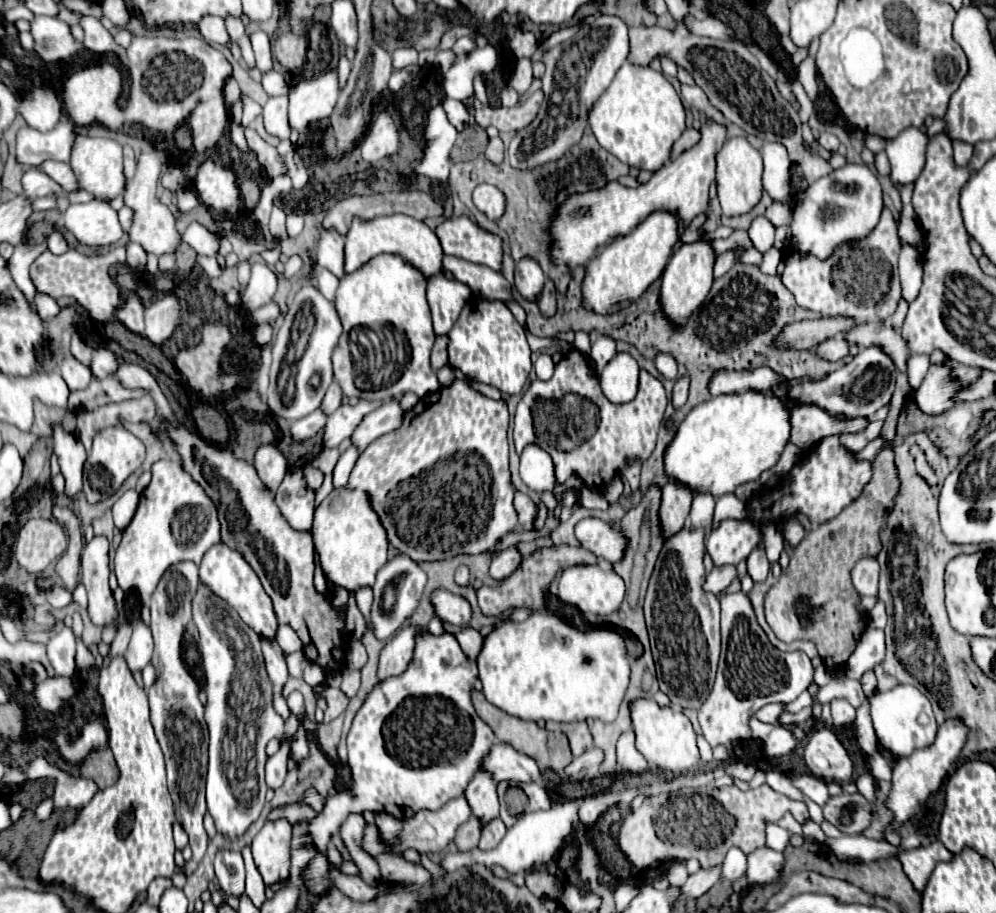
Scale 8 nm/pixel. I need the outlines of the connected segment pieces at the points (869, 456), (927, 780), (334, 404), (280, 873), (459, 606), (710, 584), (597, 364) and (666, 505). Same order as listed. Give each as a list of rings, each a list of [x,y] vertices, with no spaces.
[[[876,438],[874,442],[870,442],[862,452],[856,452],[854,454],[854,458],[856,460],[868,460],[868,462],[872,462],[874,460],[874,456],[880,452],[880,448],[882,448],[882,440],[880,438]]]
[[[950,718],[944,724],[940,724],[936,740],[930,746],[926,746],[922,750],[914,750],[914,754],[910,754],[910,758],[900,758],[896,762],[894,778],[892,778],[892,792],[890,792],[888,802],[886,802],[886,806],[894,812],[894,818],[896,818],[896,824],[892,826],[892,830],[888,830],[884,834],[884,838],[890,844],[900,842],[900,836],[894,832],[894,828],[900,822],[912,818],[912,814],[920,806],[920,802],[924,802],[932,792],[936,792],[940,788],[942,780],[948,776],[948,772],[954,766],[954,762],[958,760],[964,744],[968,742],[968,736],[970,736],[970,728],[962,722],[962,718]]]
[[[332,382],[326,396],[324,396],[324,400],[322,400],[322,408],[324,408],[324,412],[332,414],[332,412],[338,410],[340,402],[342,402],[342,390],[340,390],[338,382]]]
[[[286,818],[266,822],[252,840],[252,856],[266,886],[290,878],[290,840],[292,824]]]
[[[440,588],[440,590],[432,592],[430,602],[432,602],[434,614],[440,620],[450,622],[454,626],[466,626],[468,624],[468,620],[470,620],[470,604],[462,596],[456,596],[456,594]]]
[[[736,566],[714,568],[712,572],[706,572],[706,586],[704,586],[704,590],[708,590],[708,592],[718,596],[736,580],[740,580],[738,572],[736,572]]]
[[[602,334],[594,344],[592,344],[592,352],[590,352],[590,362],[594,366],[594,370],[600,374],[600,370],[616,356],[616,342],[614,338]]]
[[[668,482],[662,488],[662,506],[660,506],[660,524],[666,536],[676,534],[688,520],[690,504],[694,494],[686,490],[686,486],[678,486],[678,482]]]

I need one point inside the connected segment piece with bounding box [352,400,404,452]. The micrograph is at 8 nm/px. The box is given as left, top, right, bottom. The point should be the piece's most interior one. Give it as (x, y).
(386, 418)

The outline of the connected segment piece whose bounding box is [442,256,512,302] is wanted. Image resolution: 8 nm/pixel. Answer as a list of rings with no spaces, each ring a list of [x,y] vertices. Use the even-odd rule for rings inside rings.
[[[444,256],[442,260],[444,268],[454,274],[456,280],[468,284],[472,288],[472,294],[480,294],[488,300],[502,300],[512,302],[512,284],[500,274],[490,270],[488,266],[478,266],[454,256]]]

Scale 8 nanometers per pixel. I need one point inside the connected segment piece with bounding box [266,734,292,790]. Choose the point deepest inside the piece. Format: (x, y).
(276, 768)

